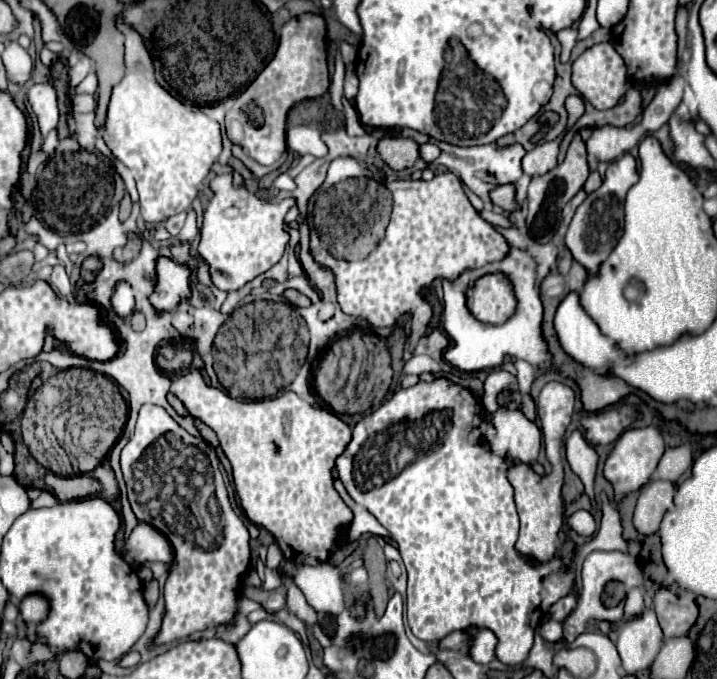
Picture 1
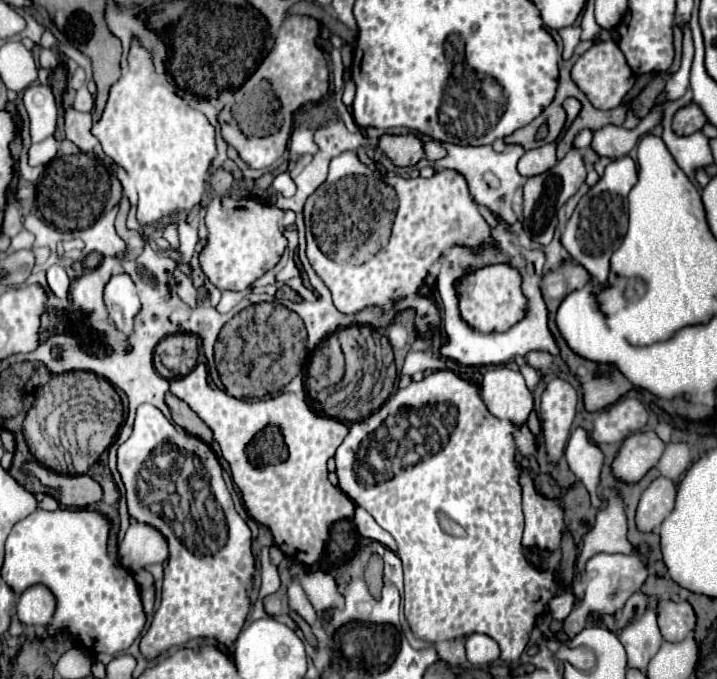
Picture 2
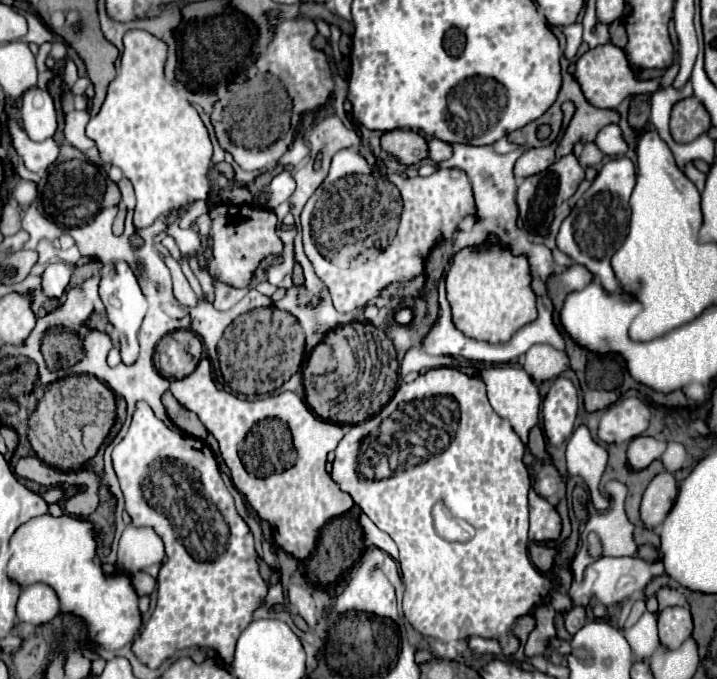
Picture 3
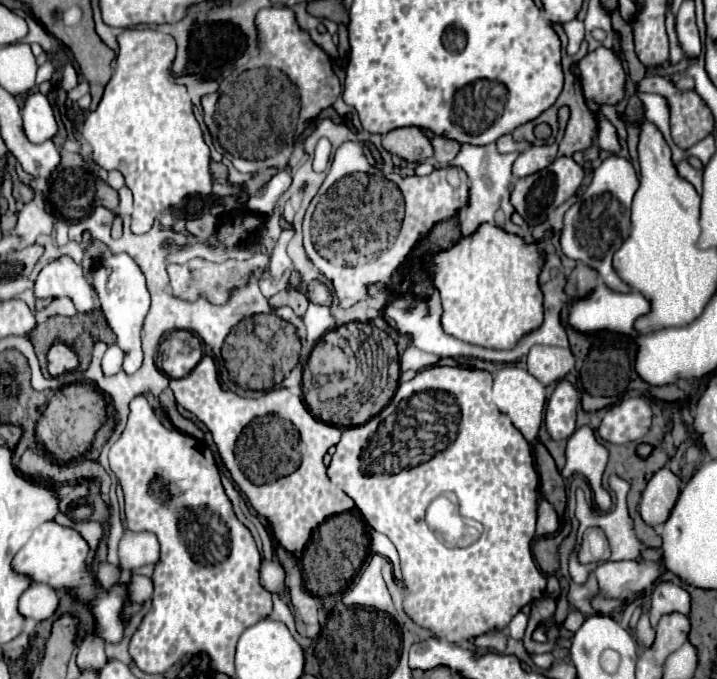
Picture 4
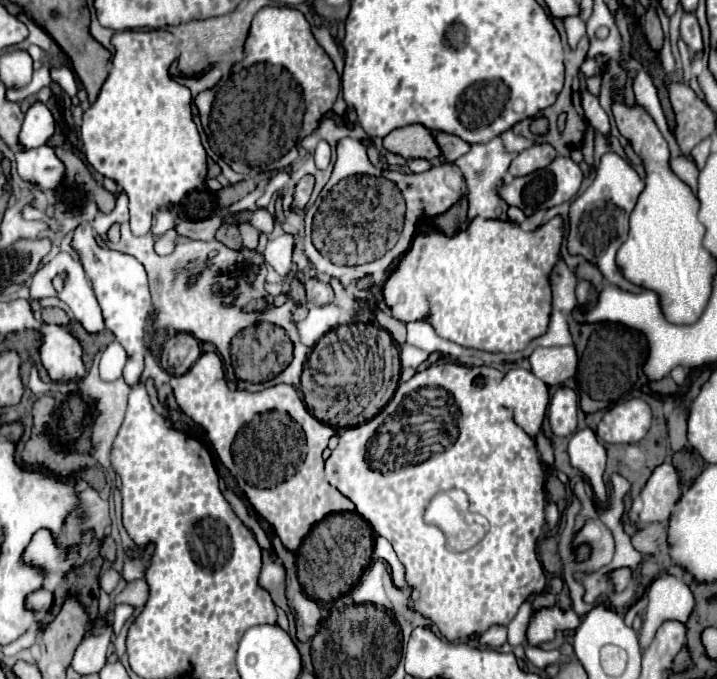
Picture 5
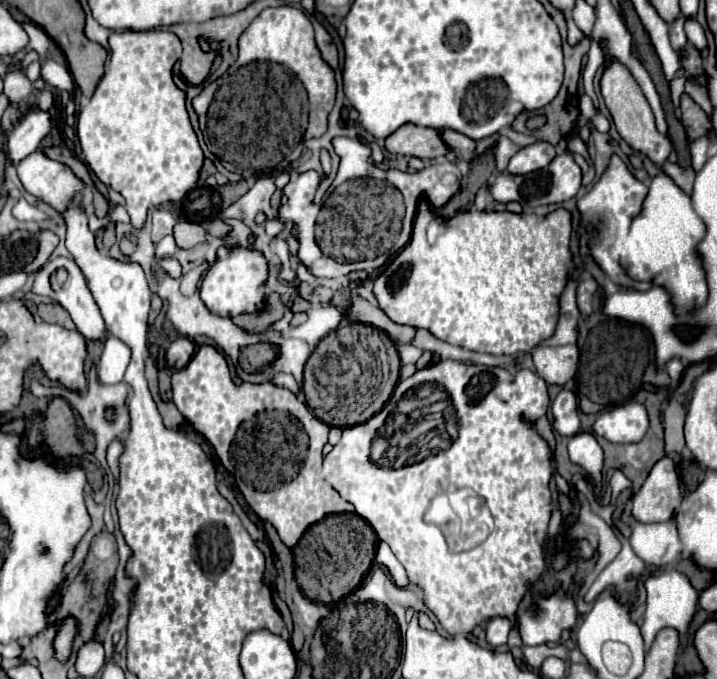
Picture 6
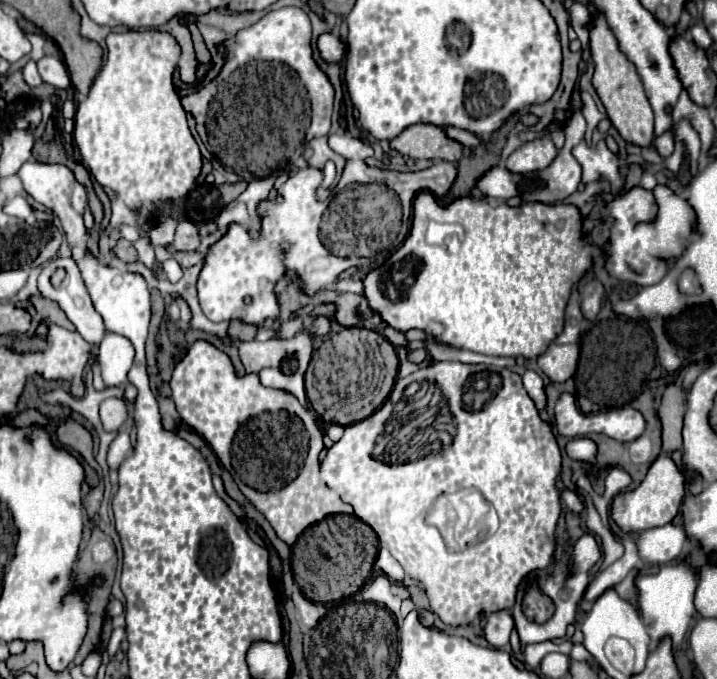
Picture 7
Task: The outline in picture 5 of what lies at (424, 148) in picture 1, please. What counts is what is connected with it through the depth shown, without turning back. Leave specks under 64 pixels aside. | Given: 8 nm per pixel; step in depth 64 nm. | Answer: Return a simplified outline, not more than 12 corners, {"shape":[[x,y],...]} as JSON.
{"shape":[[448,132],[436,134],[442,156],[454,162],[470,150],[470,144]]}

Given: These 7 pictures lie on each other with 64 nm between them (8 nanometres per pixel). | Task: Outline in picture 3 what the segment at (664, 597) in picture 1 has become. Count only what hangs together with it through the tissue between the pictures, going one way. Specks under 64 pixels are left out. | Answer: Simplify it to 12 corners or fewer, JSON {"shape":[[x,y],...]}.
{"shape":[[666,608],[658,616],[658,636],[676,650],[692,634],[688,608]]}

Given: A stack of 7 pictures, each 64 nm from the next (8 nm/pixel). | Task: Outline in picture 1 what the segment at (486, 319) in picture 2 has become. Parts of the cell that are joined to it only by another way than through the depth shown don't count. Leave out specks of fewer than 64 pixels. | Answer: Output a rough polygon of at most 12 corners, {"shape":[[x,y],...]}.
{"shape":[[504,272],[466,288],[466,306],[482,324],[504,324],[518,300]]}

